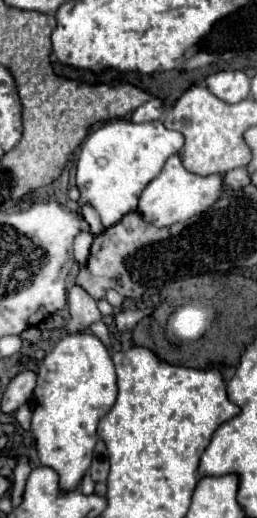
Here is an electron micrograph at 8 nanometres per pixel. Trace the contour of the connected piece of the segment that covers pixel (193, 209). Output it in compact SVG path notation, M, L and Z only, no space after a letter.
M178 154L170 156L162 172L146 186L146 190L140 196L138 202L138 212L144 216L144 220L152 222L154 226L170 226L176 222L184 222L192 218L194 214L200 214L202 210L210 208L222 194L222 174L210 174L210 176L200 176L194 172L188 172L182 164L182 158Z

